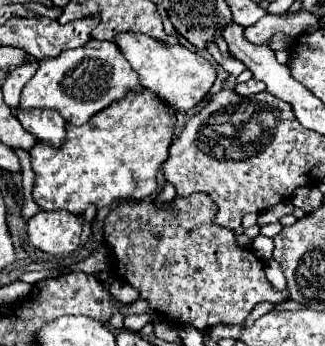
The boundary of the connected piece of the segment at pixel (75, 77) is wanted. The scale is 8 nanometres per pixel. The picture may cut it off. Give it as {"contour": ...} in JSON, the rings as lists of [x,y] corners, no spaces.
{"contour":[[[91,39],[87,45],[71,51],[63,51],[55,59],[41,59],[33,79],[21,93],[21,109],[55,109],[71,125],[87,123],[95,113],[119,101],[127,91],[143,91],[139,75],[125,61],[119,47],[111,41]]]}

